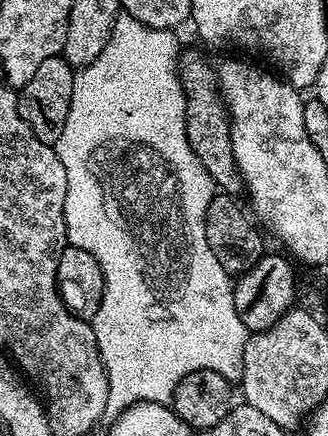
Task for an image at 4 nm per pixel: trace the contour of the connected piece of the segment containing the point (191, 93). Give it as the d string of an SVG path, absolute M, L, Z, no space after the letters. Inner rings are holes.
M189 50L180 55L179 73L181 87L185 93L185 127L187 140L199 156L203 168L211 175L214 183L222 191L237 192L243 183L237 173L235 156L231 148L231 132L229 131L229 111L225 109L225 100L221 97L221 87L217 85L217 71L197 50Z

